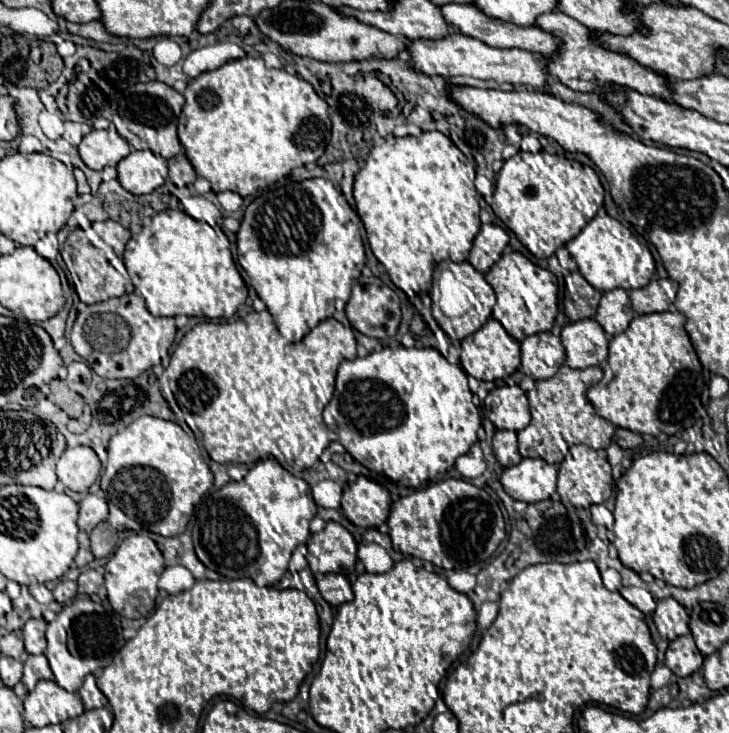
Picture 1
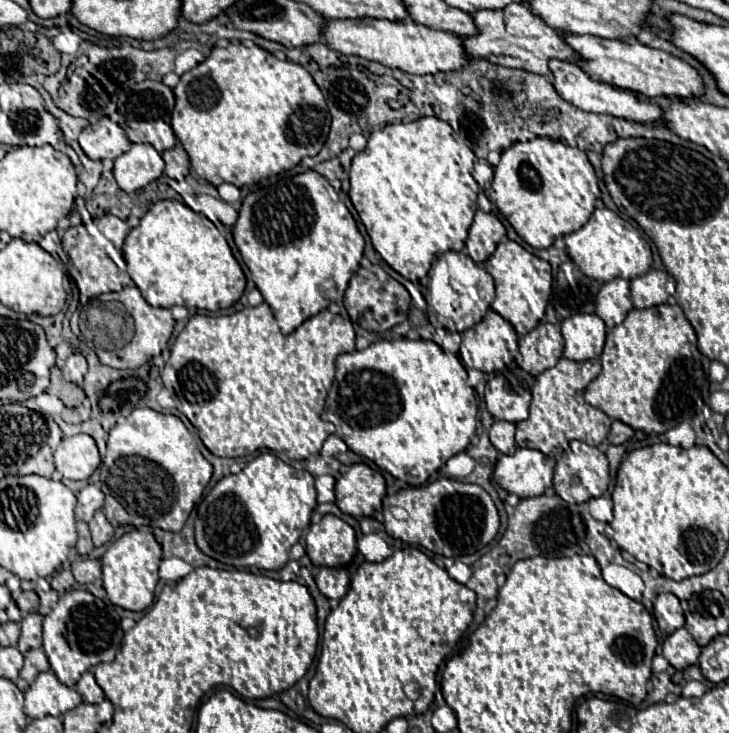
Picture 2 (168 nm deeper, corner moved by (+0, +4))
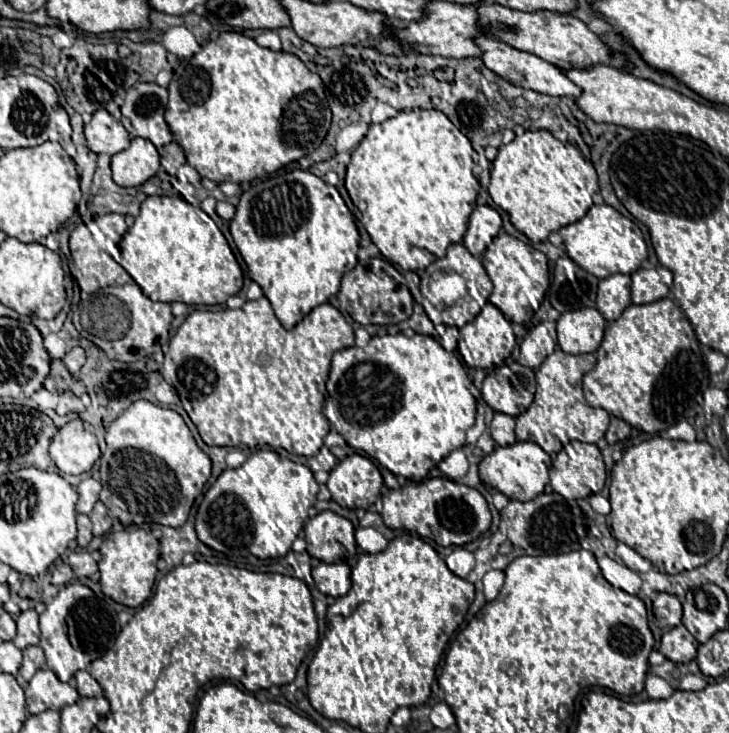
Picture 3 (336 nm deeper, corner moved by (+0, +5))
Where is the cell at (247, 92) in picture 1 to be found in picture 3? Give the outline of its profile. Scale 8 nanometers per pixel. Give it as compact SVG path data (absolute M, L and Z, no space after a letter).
M225 31L221 33L217 39L207 41L199 53L195 53L191 59L181 61L179 69L175 69L173 79L169 83L169 103L165 109L165 121L173 133L173 139L183 147L183 151L187 151L187 163L191 167L195 167L199 171L201 177L207 177L215 183L223 183L223 181L231 181L231 183L241 183L241 181L251 181L255 177L267 175L277 171L279 167L285 167L289 163L295 163L297 159L313 153L315 149L319 149L319 145L323 143L329 125L331 125L331 109L325 107L325 91L323 91L323 83L319 79L317 73L309 71L307 65L293 53L285 53L285 51L271 51L265 47L259 47L253 39L235 33L235 31Z

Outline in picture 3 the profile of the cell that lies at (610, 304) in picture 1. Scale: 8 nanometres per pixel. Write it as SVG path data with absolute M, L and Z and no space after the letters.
M615 273L599 281L597 309L607 321L619 319L625 307L631 303L629 287L631 287L631 277L623 273Z

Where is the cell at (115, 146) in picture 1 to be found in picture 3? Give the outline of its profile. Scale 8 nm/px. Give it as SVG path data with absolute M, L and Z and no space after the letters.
M99 109L93 113L93 119L89 125L85 125L85 137L87 137L87 147L93 153L105 153L105 155L115 155L131 143L129 133L117 121L109 111Z

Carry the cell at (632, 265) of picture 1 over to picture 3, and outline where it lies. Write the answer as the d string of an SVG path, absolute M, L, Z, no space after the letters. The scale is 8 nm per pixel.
M607 203L593 205L585 213L583 219L561 227L559 233L563 237L567 255L581 269L585 269L587 273L591 273L599 279L605 279L605 277L615 275L615 273L631 275L647 259L647 245L645 245L641 229Z

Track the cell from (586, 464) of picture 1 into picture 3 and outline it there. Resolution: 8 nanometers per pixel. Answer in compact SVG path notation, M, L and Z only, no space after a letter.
M571 441L555 455L549 475L553 491L557 491L567 501L599 493L607 477L597 445L581 441Z

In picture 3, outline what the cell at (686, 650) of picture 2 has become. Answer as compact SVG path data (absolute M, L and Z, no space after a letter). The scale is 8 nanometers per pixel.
M677 625L663 633L659 651L673 663L687 663L697 653L697 641L683 625Z

